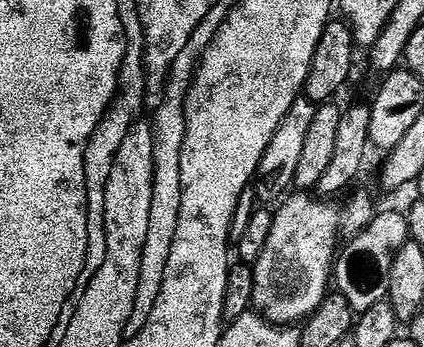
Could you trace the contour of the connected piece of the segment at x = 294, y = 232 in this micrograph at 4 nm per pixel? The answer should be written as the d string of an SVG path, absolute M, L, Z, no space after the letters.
M293 192L280 203L282 206L278 210L276 208L273 214L273 223L267 242L263 245L263 250L259 252L257 262L251 266L253 271L252 309L275 326L293 326L308 318L315 312L315 308L319 308L319 304L323 304L325 295L331 290L333 264L339 250L337 238L339 239L341 228L341 210L333 207L332 201L322 200L317 196L312 198L313 196L309 192Z

